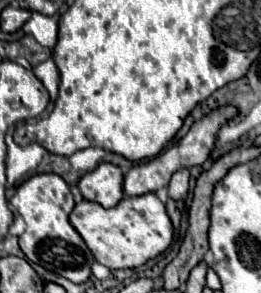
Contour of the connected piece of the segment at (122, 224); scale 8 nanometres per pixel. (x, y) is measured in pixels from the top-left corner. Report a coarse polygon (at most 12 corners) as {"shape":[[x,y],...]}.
{"shape":[[156,194],[70,212],[96,262],[142,266],[172,242]]}

